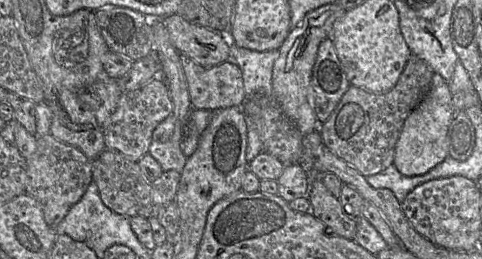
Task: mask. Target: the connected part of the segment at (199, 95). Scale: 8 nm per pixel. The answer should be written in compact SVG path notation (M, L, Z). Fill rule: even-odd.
M184 54L180 61L192 107L214 111L241 107L245 101L242 72L232 60L204 68Z

